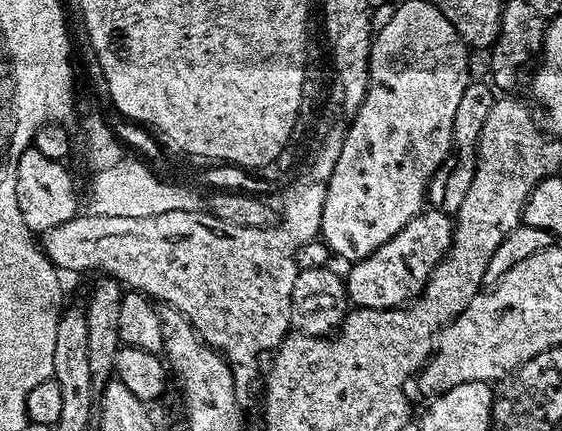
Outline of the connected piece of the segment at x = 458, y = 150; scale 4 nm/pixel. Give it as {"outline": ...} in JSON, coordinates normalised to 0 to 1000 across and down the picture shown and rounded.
{"outline":[[[833,193],[827,218],[820,218],[820,239],[813,244],[813,265],[806,265],[806,311],[802,313],[802,348],[788,371],[788,381],[770,401],[760,425],[760,464],[765,480],[786,487],[797,497],[817,490],[820,469],[827,469],[827,450],[835,450],[835,422],[842,422],[845,401],[845,343],[856,320],[856,292],[863,292],[863,274],[881,244],[883,225],[872,193]]]}

